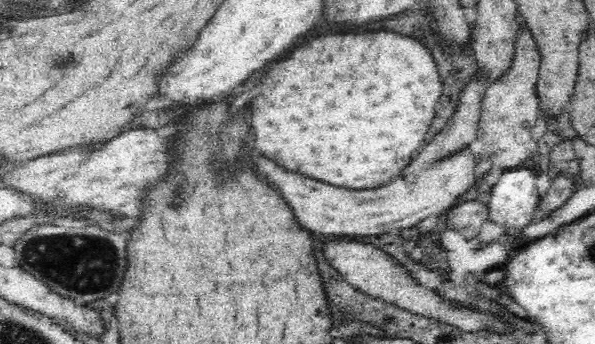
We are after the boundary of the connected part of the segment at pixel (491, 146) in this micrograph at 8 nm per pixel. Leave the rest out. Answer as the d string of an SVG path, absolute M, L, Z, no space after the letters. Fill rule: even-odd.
M522 25L511 68L497 82L489 84L482 94L476 134L477 140L483 144L479 162L489 162L491 167L495 166L505 173L523 168L523 163L533 157L537 146L532 141L531 131L539 118L536 97L539 64L535 41Z

